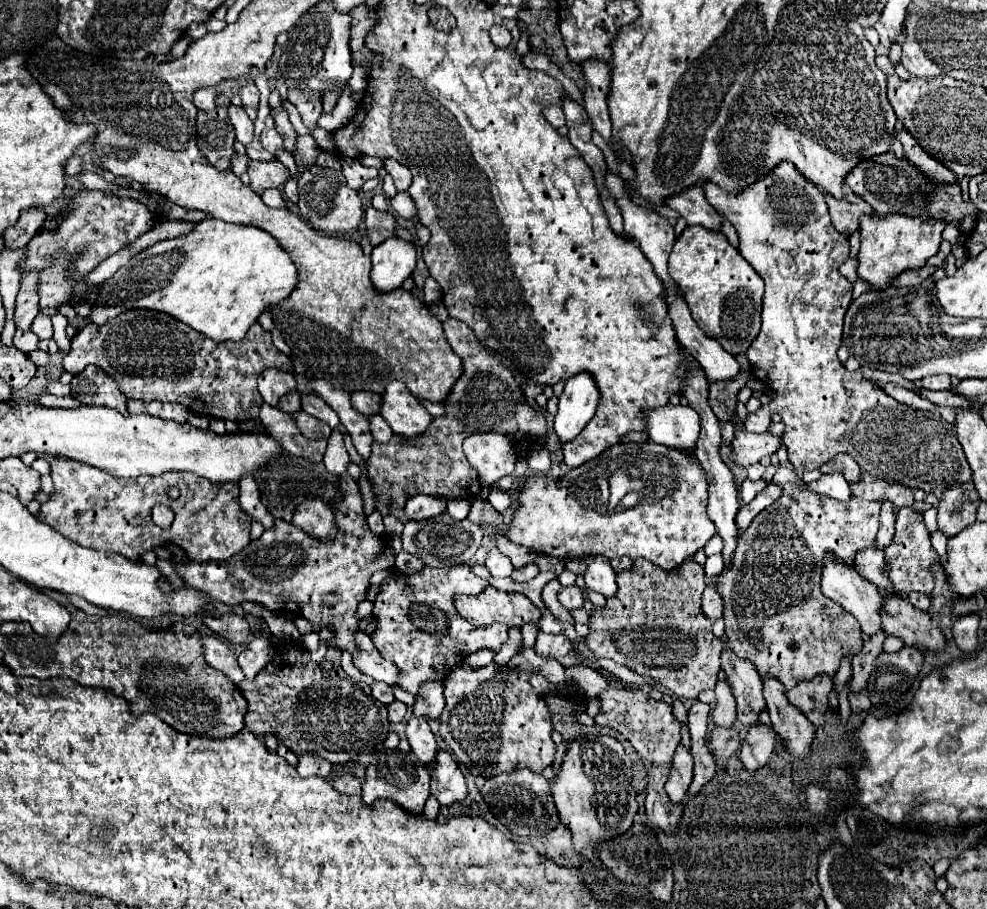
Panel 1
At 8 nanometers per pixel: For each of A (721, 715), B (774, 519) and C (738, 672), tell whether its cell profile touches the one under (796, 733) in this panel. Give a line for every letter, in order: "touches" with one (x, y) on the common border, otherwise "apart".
A: apart
B: touches (776, 678)
C: touches (762, 691)

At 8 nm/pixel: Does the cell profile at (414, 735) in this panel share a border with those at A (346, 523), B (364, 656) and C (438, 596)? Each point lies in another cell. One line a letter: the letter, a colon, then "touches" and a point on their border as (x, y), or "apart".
A: apart
B: apart
C: apart

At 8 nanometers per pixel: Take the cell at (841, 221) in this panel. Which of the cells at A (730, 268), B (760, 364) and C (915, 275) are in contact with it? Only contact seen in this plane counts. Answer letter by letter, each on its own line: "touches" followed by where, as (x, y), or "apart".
A: apart
B: touches (830, 217)
C: apart

